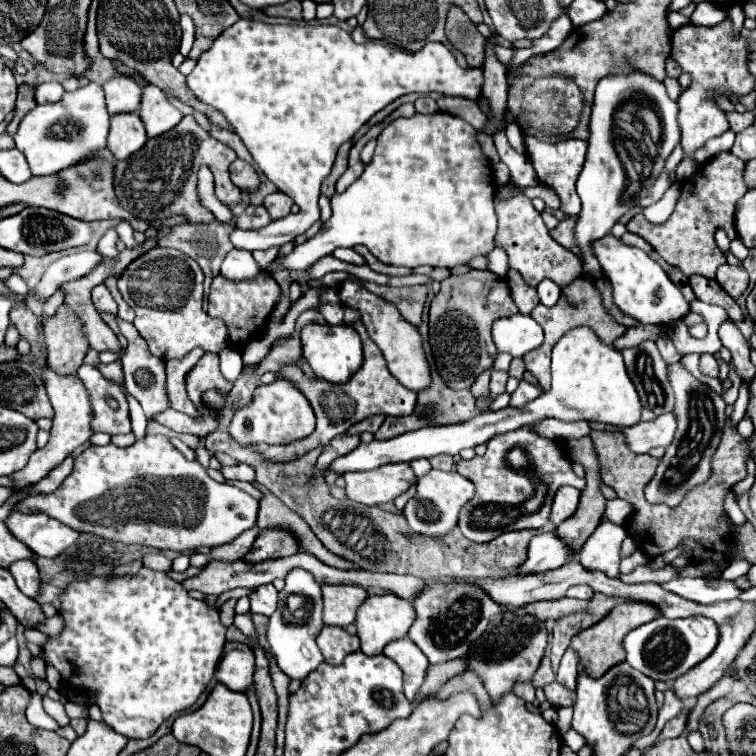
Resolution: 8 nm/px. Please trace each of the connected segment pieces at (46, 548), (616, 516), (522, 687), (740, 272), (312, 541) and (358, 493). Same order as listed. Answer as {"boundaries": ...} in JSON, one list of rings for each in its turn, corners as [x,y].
{"boundaries":[[[[18,511],[10,513],[6,527],[16,539],[24,541],[24,545],[28,545],[36,555],[48,559],[54,559],[60,553],[64,553],[64,549],[68,549],[70,545],[76,545],[80,537],[78,531],[42,513],[38,515],[24,515]]],[[[612,499],[606,501],[606,511],[604,511],[604,519],[610,519],[612,523],[626,523],[628,517],[632,517],[632,505],[624,499]]],[[[518,683],[512,693],[516,693],[520,699],[524,699],[528,703],[534,701],[534,687],[532,687],[532,683]]],[[[724,263],[718,271],[716,271],[716,281],[722,285],[722,289],[732,297],[738,299],[746,287],[748,287],[748,273],[742,265],[728,265]]],[[[252,481],[252,485],[256,489],[262,491],[262,499],[260,499],[260,513],[258,513],[258,521],[256,525],[260,529],[268,529],[268,527],[280,527],[280,529],[288,529],[292,531],[298,541],[300,547],[304,551],[310,551],[314,557],[318,557],[322,563],[336,567],[336,569],[354,569],[354,565],[350,561],[344,561],[342,557],[336,557],[334,553],[330,553],[310,531],[310,527],[306,525],[304,519],[300,519],[292,509],[288,509],[284,503],[280,503],[268,489],[260,487],[256,481]]],[[[390,463],[372,471],[352,471],[344,473],[344,479],[348,499],[364,505],[392,503],[418,481],[410,463]]]]}

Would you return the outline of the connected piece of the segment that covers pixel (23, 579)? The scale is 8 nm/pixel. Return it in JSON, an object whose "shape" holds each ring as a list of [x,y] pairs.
{"shape":[[[16,561],[14,565],[10,565],[10,573],[16,579],[16,585],[20,587],[20,591],[32,599],[36,599],[40,595],[40,575],[36,569],[34,561]]]}

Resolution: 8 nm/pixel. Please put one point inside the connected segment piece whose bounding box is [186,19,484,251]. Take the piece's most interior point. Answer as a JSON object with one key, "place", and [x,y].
{"place":[294,93]}

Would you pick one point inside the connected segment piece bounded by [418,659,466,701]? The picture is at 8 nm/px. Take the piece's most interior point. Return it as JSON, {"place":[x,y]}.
{"place":[437,675]}

